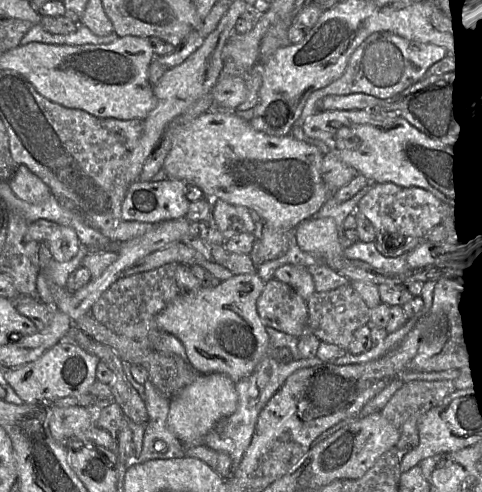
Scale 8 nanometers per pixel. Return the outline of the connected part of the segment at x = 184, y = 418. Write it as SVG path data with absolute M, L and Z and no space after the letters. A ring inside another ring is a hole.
M219 373L200 374L191 384L171 398L167 425L184 446L202 444L203 438L217 423L233 414L238 407L236 383Z

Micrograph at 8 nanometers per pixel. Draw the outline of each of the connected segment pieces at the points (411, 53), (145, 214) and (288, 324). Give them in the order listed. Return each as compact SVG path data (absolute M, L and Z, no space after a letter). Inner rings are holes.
M375 32L366 38L351 54L342 76L328 86L310 94L298 119L289 133L306 144L315 144L325 155L329 147L317 139L308 138L301 126L307 118L319 112L318 102L327 96L362 93L379 99L391 98L422 79L428 68L439 60L439 50L432 44L408 40L391 32Z
M176 179L160 182L135 181L129 186L121 207L122 218L126 221L160 223L185 217L190 203L186 198L187 183Z
M276 278L265 283L257 301L257 311L265 326L299 338L308 330L306 301L295 289Z

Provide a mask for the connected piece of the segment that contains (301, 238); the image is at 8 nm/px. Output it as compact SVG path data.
M309 218L296 227L296 241L306 253L320 258L335 271L341 267L345 248L340 243L339 232L333 218Z

